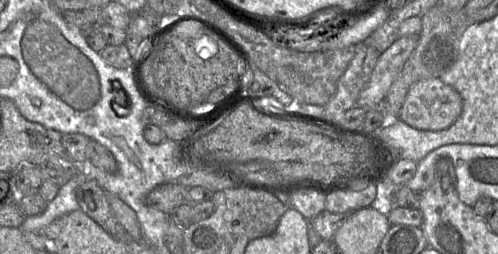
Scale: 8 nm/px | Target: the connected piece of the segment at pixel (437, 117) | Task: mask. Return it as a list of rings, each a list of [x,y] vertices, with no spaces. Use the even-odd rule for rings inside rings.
[[[431,78],[410,86],[398,118],[420,130],[439,131],[450,127],[462,108],[461,95],[453,87]]]

